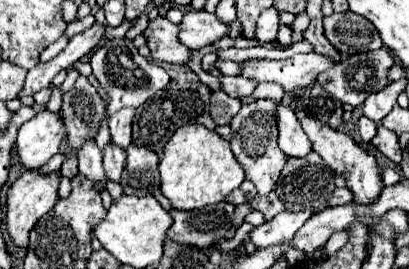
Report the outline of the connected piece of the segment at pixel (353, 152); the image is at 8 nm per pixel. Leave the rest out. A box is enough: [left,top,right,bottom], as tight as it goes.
[295,103,385,205]

